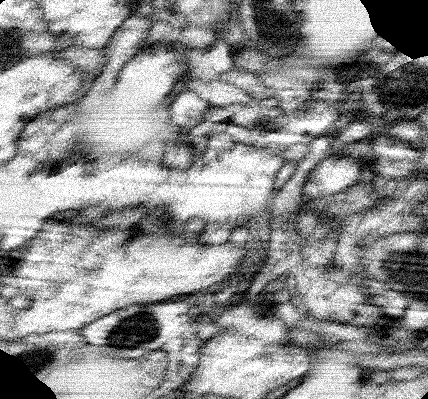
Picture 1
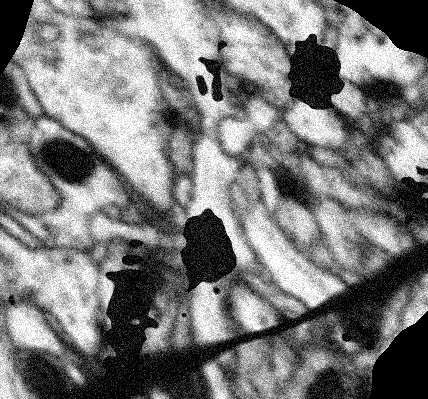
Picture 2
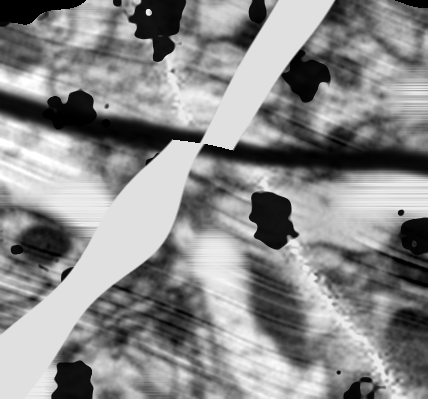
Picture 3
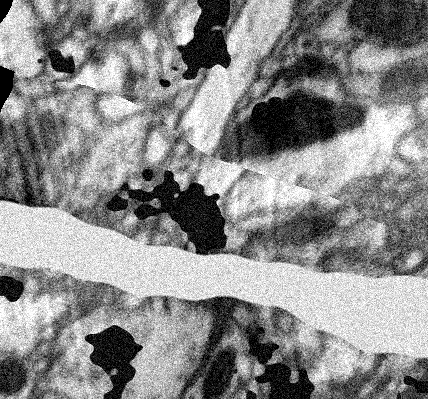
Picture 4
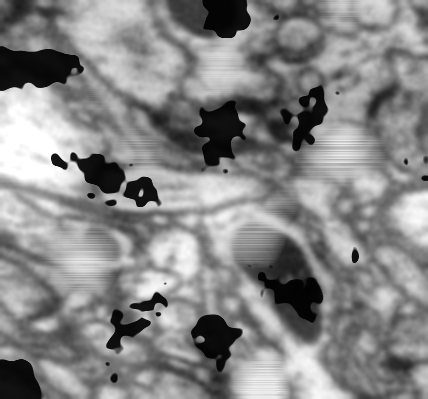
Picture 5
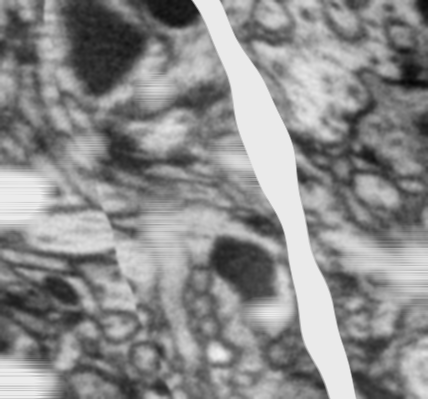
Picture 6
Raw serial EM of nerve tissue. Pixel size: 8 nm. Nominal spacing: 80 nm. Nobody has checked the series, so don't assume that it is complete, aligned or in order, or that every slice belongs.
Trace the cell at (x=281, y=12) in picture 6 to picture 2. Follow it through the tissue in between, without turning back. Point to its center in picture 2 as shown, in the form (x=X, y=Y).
(x=345, y=96)

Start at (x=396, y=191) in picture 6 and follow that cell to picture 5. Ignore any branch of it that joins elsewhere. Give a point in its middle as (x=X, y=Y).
(x=366, y=184)

